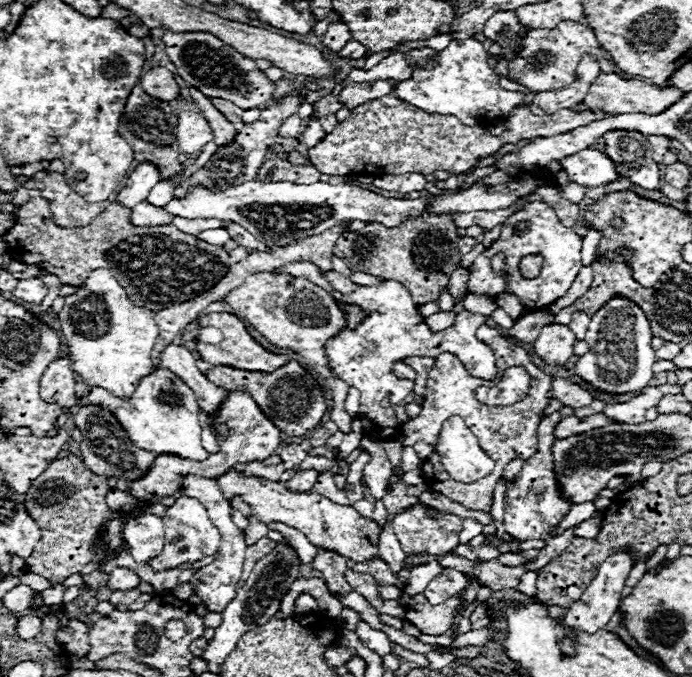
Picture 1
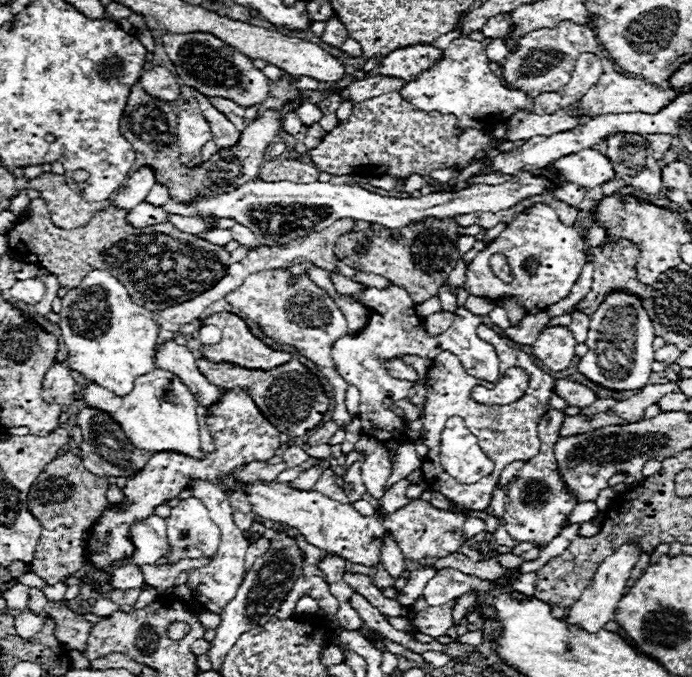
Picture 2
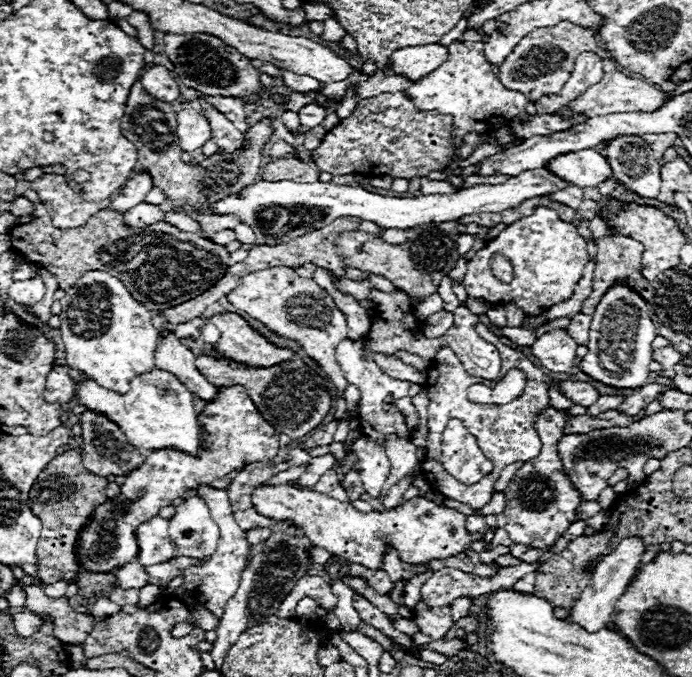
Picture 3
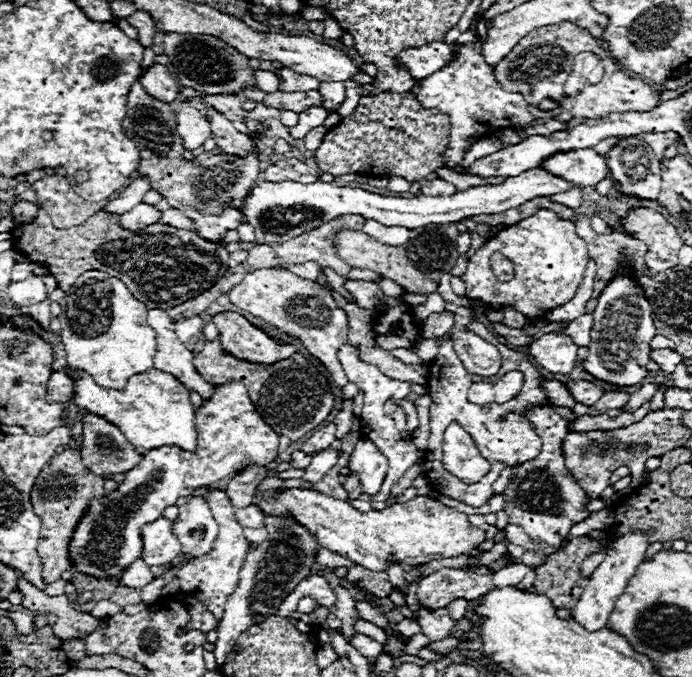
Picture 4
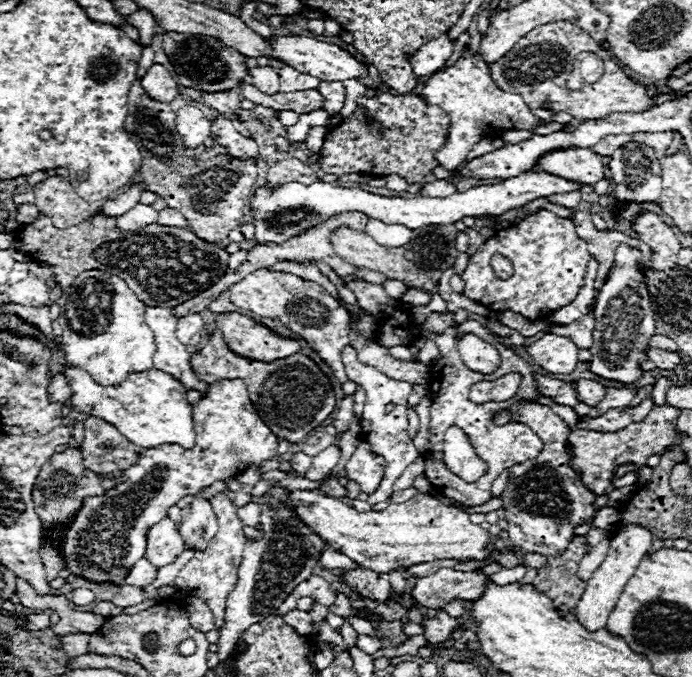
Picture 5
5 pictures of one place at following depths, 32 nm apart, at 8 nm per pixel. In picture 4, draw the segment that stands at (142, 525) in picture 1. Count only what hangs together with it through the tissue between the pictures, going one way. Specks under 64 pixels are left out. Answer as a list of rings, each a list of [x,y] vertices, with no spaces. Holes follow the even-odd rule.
[[[158,518],[142,526],[142,560],[148,566],[168,564],[180,556],[180,542],[172,536],[172,522]]]

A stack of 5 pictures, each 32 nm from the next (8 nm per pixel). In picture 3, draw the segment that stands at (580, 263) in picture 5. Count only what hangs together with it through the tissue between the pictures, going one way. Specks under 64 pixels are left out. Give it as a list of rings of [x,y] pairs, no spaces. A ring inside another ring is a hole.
[[[538,206],[534,214],[516,220],[506,230],[502,230],[494,240],[490,240],[482,250],[476,252],[476,256],[468,262],[464,288],[468,296],[482,298],[490,304],[512,300],[520,310],[524,310],[524,314],[538,316],[544,312],[542,308],[550,308],[572,296],[574,286],[580,280],[588,260],[590,258],[586,252],[586,240],[578,234],[576,226],[562,222],[552,208]],[[496,252],[504,254],[512,262],[514,280],[510,284],[500,282],[490,270],[488,260]]]

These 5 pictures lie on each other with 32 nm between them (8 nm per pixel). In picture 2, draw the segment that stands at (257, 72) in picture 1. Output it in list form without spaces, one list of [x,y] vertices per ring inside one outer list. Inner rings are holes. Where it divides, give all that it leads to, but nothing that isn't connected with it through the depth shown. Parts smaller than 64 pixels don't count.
[[[166,32],[162,36],[164,50],[172,64],[176,66],[176,74],[184,80],[186,86],[196,88],[204,96],[222,96],[228,100],[234,100],[236,104],[248,108],[258,106],[270,96],[270,82],[254,66],[250,58],[234,50],[232,46],[222,46],[224,42],[212,34],[206,32],[190,32],[190,34],[170,34]]]

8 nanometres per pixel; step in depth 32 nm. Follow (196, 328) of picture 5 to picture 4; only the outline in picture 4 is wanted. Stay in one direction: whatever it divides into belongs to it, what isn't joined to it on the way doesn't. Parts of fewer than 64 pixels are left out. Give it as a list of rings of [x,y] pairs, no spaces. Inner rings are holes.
[[[193,316],[176,323],[176,335],[182,343],[187,343],[190,337],[197,335],[204,328],[205,322],[200,316]]]

